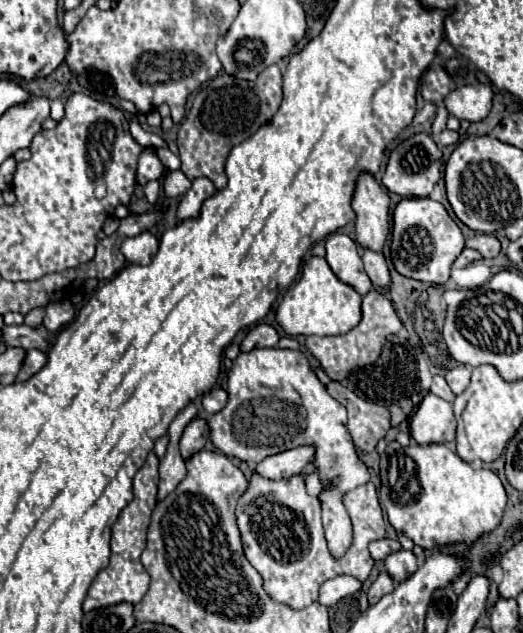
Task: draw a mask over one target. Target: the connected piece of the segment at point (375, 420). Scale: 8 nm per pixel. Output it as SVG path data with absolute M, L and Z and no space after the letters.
M331 382L327 386L327 390L335 400L345 404L345 408L349 412L347 428L351 432L355 448L361 454L373 452L377 440L383 438L387 434L387 430L391 428L389 410L385 406L359 398L355 392L351 392L349 388L345 388L339 382Z

